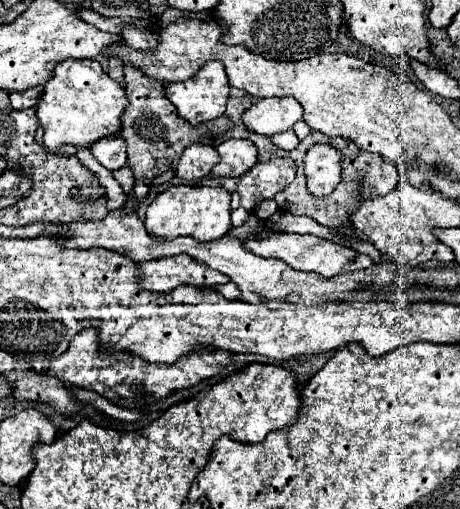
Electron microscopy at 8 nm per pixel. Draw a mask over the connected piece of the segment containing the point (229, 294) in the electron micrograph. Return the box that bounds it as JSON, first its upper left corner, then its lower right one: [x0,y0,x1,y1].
[212,282,240,300]

